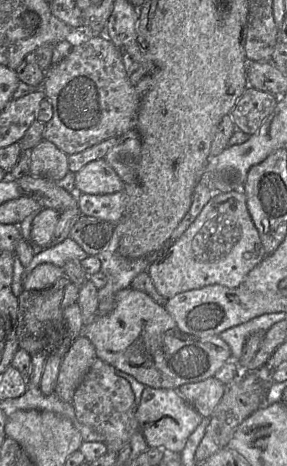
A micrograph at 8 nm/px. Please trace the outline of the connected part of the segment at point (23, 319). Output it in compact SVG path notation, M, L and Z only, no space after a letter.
M60 278L53 286L45 290L24 290L18 297L17 339L19 348L30 355L58 352L65 340L64 310L78 302L79 289L68 278Z

